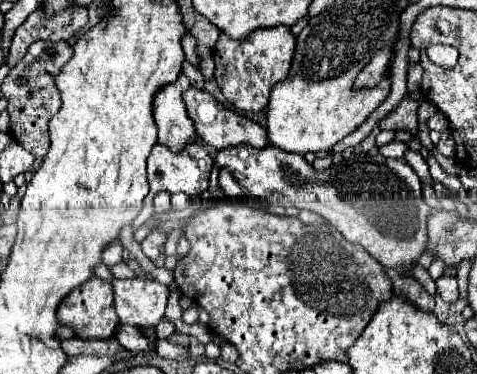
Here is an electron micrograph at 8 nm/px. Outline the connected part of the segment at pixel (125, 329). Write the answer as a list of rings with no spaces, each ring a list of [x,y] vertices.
[[[119,325],[117,341],[131,353],[147,353],[155,349],[155,343],[145,337],[139,329],[131,329],[131,325]]]

